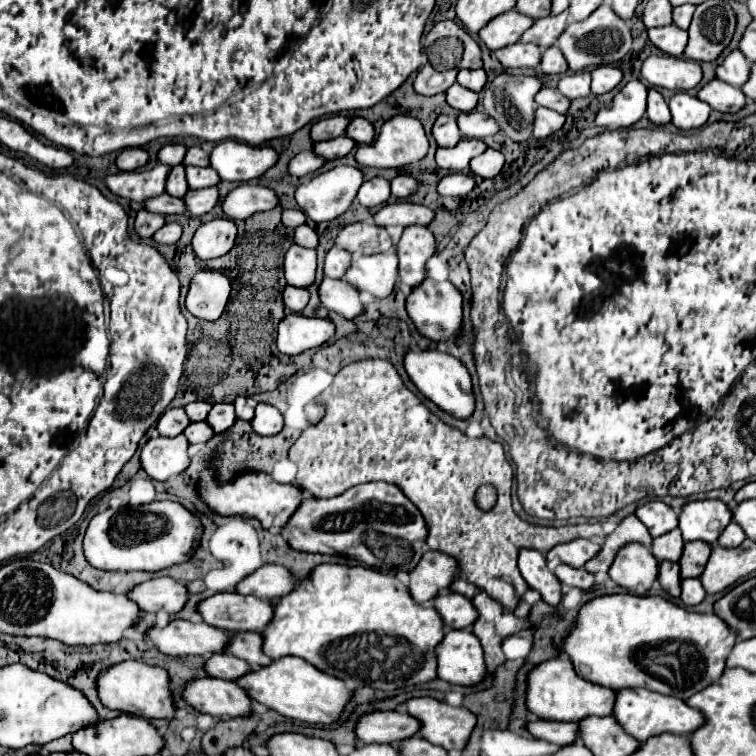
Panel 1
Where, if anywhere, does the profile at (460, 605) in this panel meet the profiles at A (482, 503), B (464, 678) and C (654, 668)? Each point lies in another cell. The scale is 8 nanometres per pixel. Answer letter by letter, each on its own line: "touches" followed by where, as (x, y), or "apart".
A: apart
B: touches (459, 629)
C: apart

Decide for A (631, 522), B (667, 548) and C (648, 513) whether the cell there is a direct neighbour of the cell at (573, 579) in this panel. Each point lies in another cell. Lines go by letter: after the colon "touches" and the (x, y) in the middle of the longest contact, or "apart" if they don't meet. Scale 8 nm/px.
A: touches (587, 571)
B: apart
C: apart

